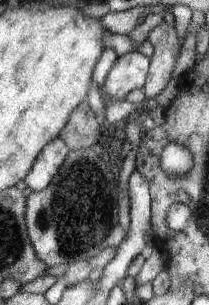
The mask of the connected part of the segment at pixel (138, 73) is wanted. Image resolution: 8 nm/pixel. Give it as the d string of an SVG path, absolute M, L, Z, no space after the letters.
M137 51L117 56L101 86L106 92L106 100L122 100L130 90L142 88L149 69L150 58Z

